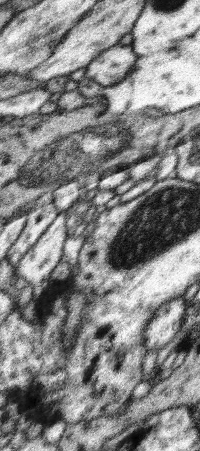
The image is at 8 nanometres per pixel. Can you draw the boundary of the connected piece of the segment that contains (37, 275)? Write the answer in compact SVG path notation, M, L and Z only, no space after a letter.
M60 212L16 266L17 275L32 286L34 300L43 298L50 287L50 273L62 260L62 247L72 233L66 229L66 220L67 212Z

